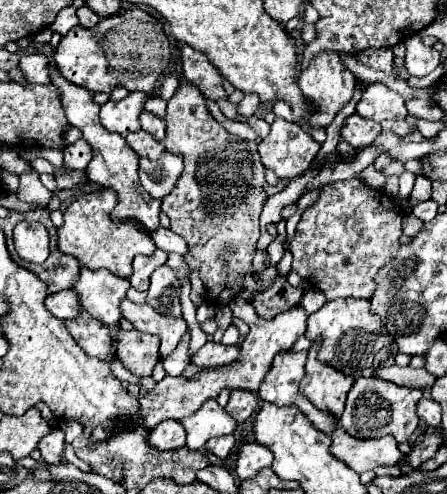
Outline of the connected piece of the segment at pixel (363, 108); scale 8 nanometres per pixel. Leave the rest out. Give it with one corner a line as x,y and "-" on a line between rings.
368,84
356,106
356,114
362,118
382,122
382,120
404,120
406,106
398,92
392,92
384,84

